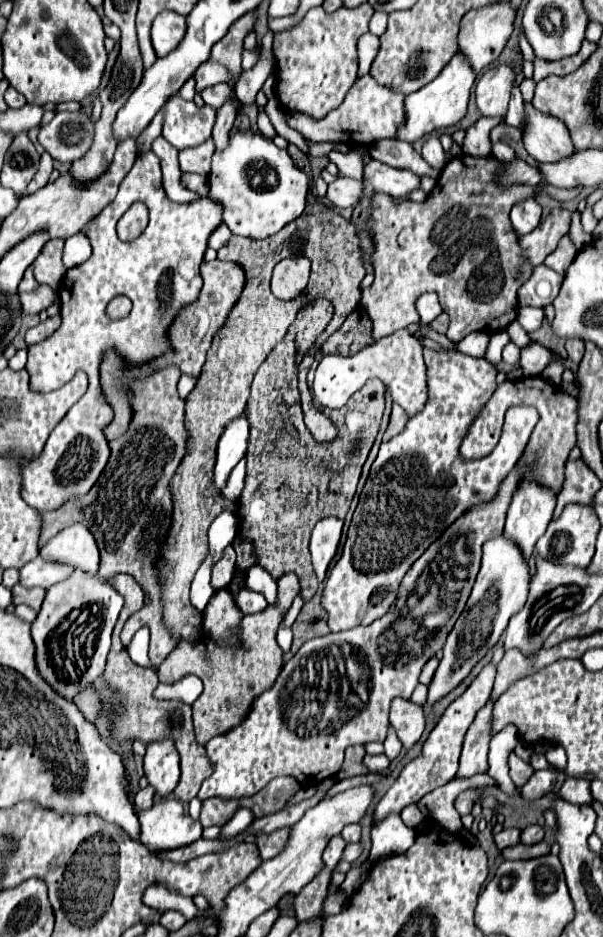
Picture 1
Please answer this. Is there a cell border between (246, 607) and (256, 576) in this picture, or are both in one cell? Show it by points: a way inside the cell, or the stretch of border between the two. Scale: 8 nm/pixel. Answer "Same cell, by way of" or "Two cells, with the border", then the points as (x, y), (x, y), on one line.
Two cells, with the border (245, 580), (245, 585), (249, 589), (252, 589), (253, 591), (258, 591), (259, 593), (263, 593), (268, 604)

